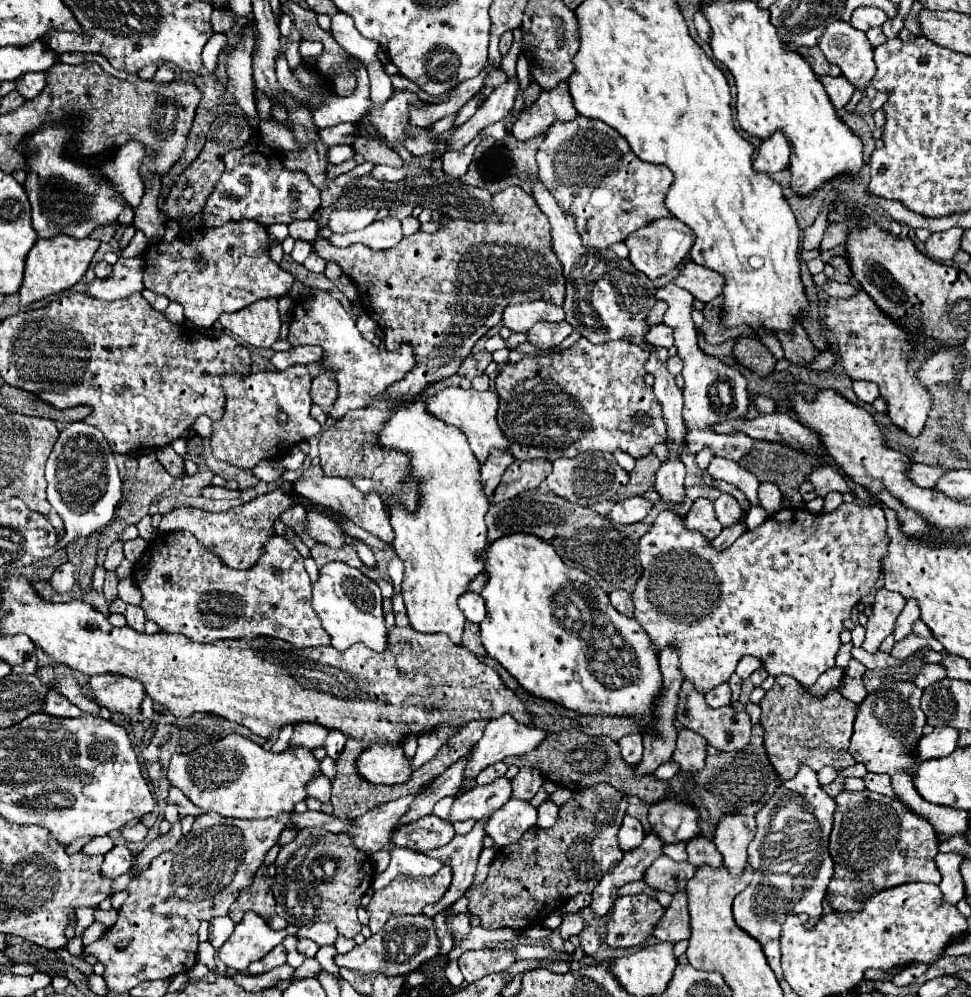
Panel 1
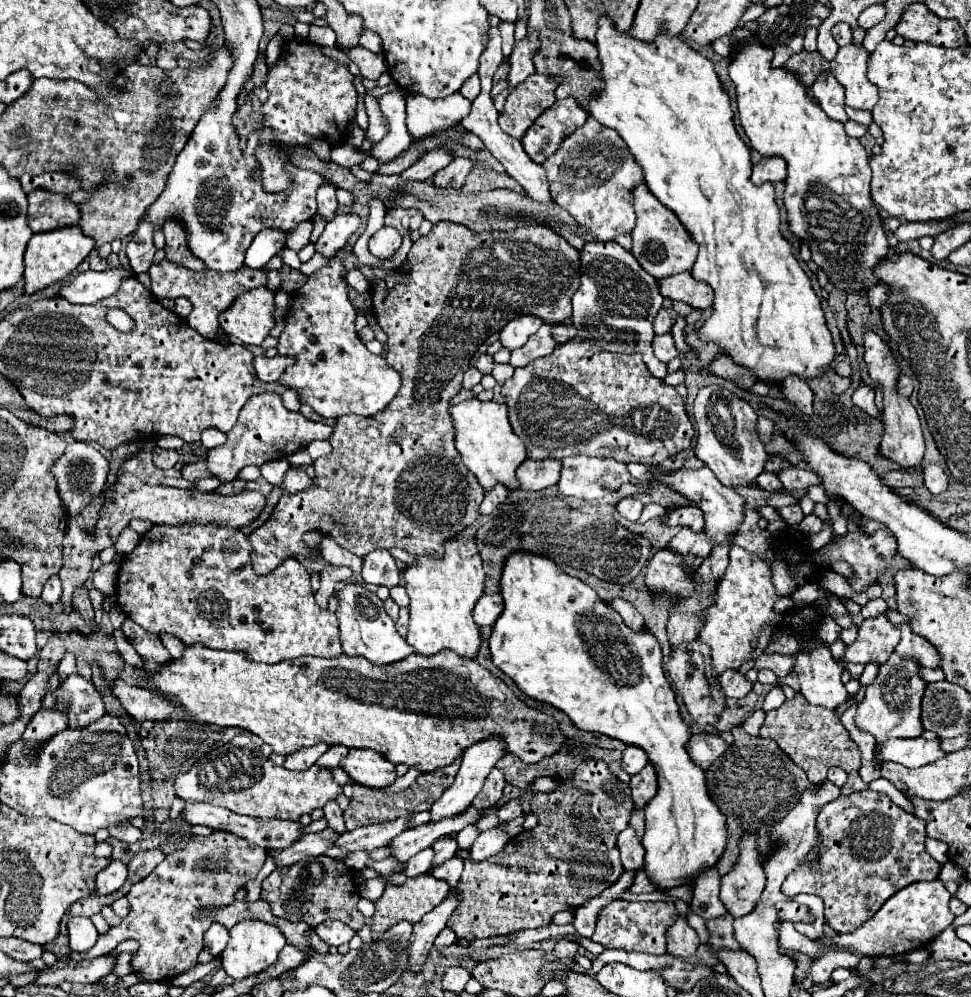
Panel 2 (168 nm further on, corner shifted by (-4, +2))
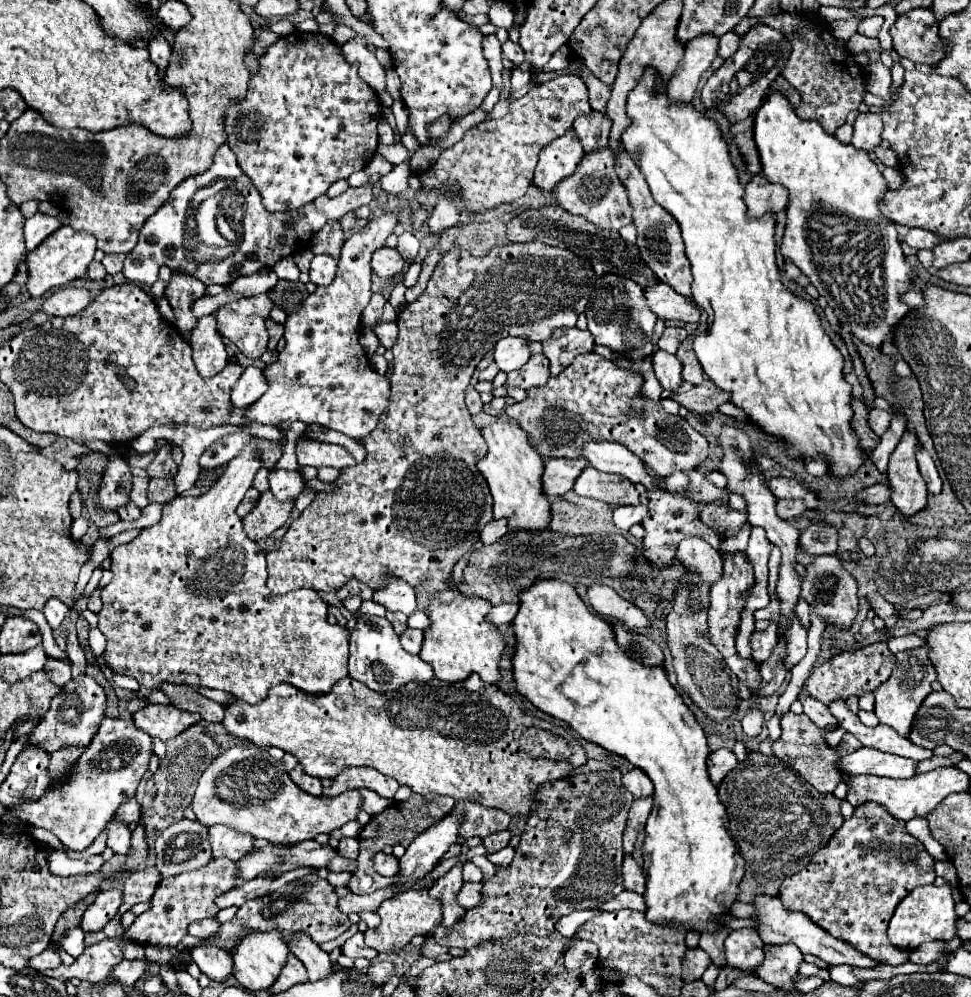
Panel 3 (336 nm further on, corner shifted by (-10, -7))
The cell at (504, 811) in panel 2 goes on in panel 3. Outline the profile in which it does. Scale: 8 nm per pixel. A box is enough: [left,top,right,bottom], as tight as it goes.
[482,830,512,852]

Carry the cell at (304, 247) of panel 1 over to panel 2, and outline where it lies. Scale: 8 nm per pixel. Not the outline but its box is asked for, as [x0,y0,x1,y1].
[278,247,302,269]

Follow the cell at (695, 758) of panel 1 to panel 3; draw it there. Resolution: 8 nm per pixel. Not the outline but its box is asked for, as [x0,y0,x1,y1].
[706,748,738,786]

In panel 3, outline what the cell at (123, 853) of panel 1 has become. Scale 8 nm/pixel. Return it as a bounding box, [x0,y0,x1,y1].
[80,890,124,932]

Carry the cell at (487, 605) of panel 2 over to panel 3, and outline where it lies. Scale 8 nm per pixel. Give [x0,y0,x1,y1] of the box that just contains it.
[488,604,518,628]

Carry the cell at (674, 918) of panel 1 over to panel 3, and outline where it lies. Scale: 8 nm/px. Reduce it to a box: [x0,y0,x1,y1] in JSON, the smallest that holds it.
[682,948,710,980]

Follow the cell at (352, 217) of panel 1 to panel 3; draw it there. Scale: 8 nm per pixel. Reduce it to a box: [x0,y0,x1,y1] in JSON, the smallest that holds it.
[310,256,338,286]

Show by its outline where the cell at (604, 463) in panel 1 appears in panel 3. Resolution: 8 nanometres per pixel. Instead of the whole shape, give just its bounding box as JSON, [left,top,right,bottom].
[572,466,640,504]

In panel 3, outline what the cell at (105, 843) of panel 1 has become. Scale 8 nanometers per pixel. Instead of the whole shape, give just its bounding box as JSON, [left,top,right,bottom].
[48,850,104,876]

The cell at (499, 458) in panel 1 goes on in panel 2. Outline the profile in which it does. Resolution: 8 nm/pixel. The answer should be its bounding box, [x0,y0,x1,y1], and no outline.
[480,485,508,515]

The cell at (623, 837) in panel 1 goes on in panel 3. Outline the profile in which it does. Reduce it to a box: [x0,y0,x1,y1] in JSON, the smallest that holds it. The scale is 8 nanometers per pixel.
[622,854,646,894]

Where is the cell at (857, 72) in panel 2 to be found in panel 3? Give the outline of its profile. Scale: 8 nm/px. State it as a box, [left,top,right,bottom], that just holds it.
[852,112,884,152]

